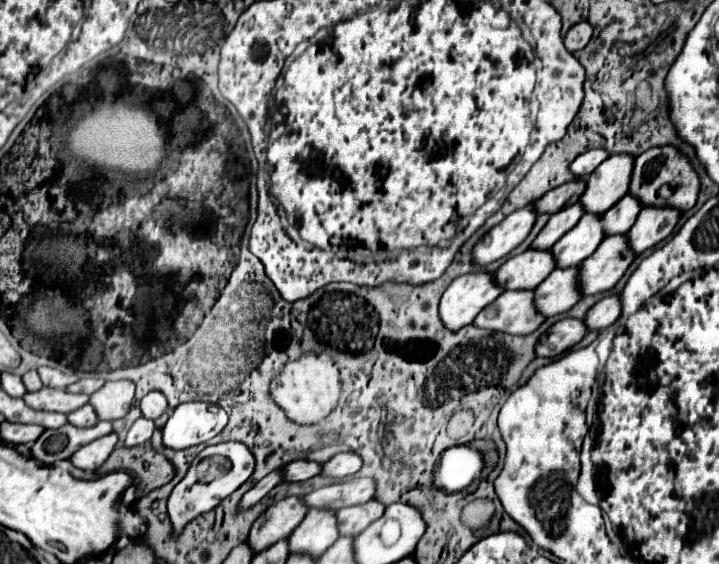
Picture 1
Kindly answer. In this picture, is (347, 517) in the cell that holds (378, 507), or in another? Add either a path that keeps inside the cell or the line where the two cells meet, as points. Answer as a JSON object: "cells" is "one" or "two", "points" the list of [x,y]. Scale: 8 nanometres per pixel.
{"cells":"one","points":[[362,509]]}

